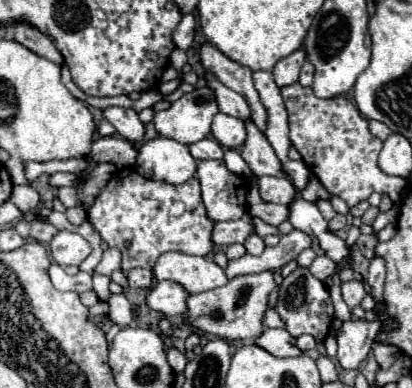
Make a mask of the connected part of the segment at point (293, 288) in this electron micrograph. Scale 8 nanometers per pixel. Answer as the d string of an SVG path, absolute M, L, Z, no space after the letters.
M298 267L288 277L284 277L282 285L278 287L278 301L276 301L276 313L284 321L284 329L296 339L304 333L310 333L316 343L322 343L330 331L332 319L334 319L334 307L330 301L330 293L322 281L318 281L308 269Z

